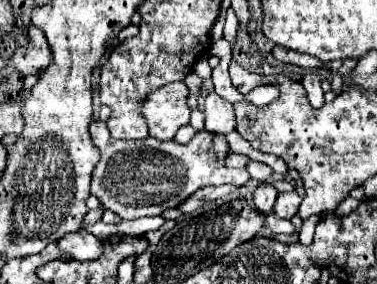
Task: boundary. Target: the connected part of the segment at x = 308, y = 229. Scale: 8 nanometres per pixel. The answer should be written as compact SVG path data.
M310 215L308 219L304 219L304 225L302 225L302 229L300 229L300 237L298 237L298 241L300 243L304 243L304 245L312 245L312 237L314 237L314 227L316 227L316 223L320 221L320 217L318 215Z

